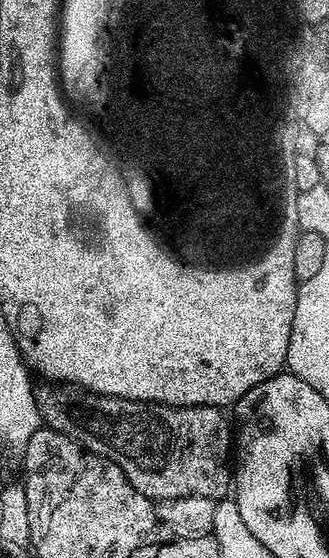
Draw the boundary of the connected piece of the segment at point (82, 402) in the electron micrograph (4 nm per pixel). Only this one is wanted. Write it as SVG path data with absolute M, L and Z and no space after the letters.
M51 381L37 386L36 407L40 410L43 426L53 427L58 433L81 443L95 455L114 459L126 473L128 483L153 501L178 497L206 497L221 500L229 494L234 483L233 468L228 468L228 450L234 443L234 431L224 420L225 412L218 407L171 407L161 403L143 403L129 399L115 399L99 395L75 385L57 385Z

